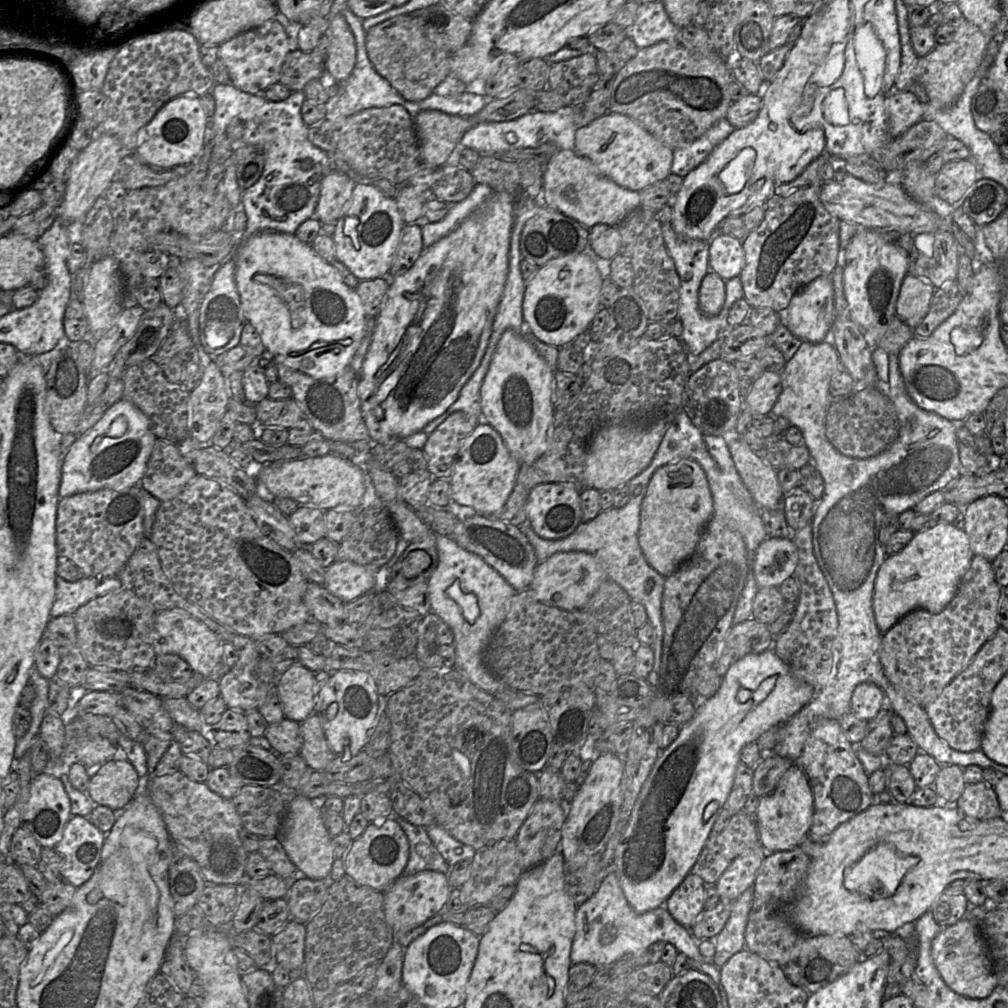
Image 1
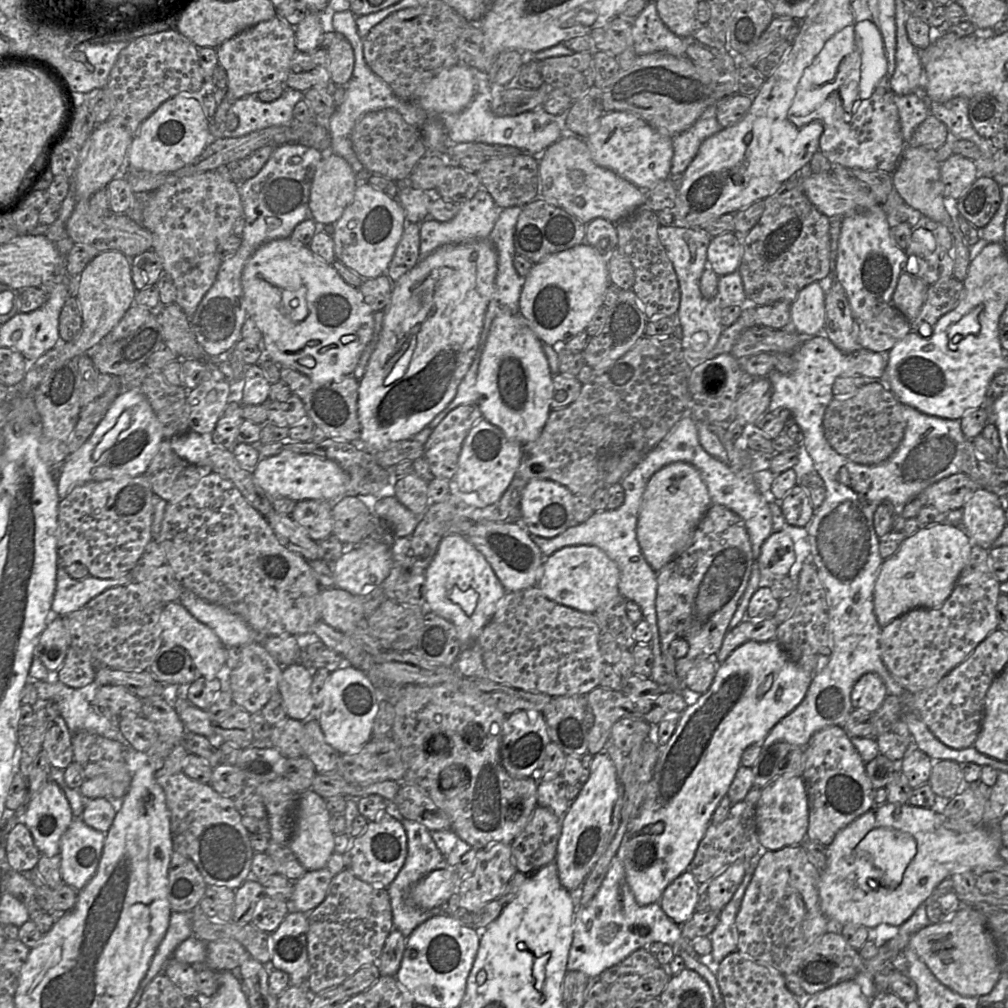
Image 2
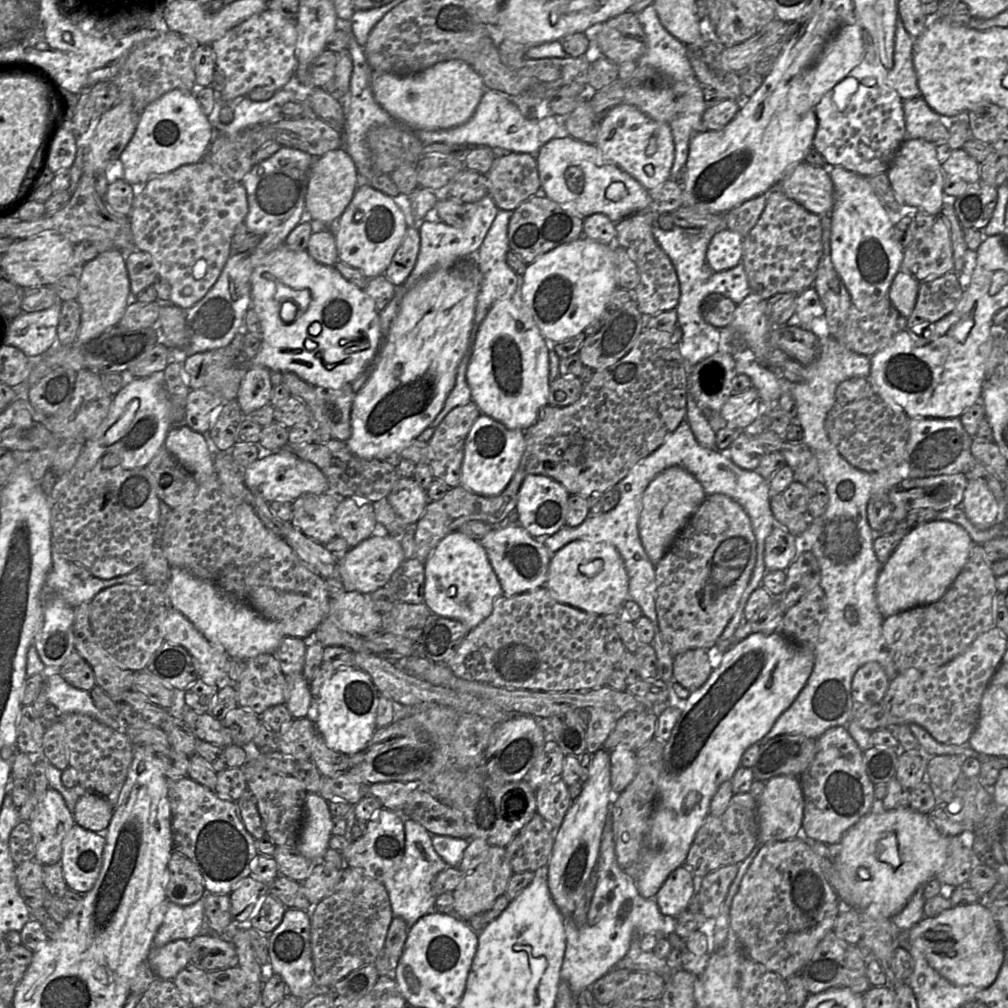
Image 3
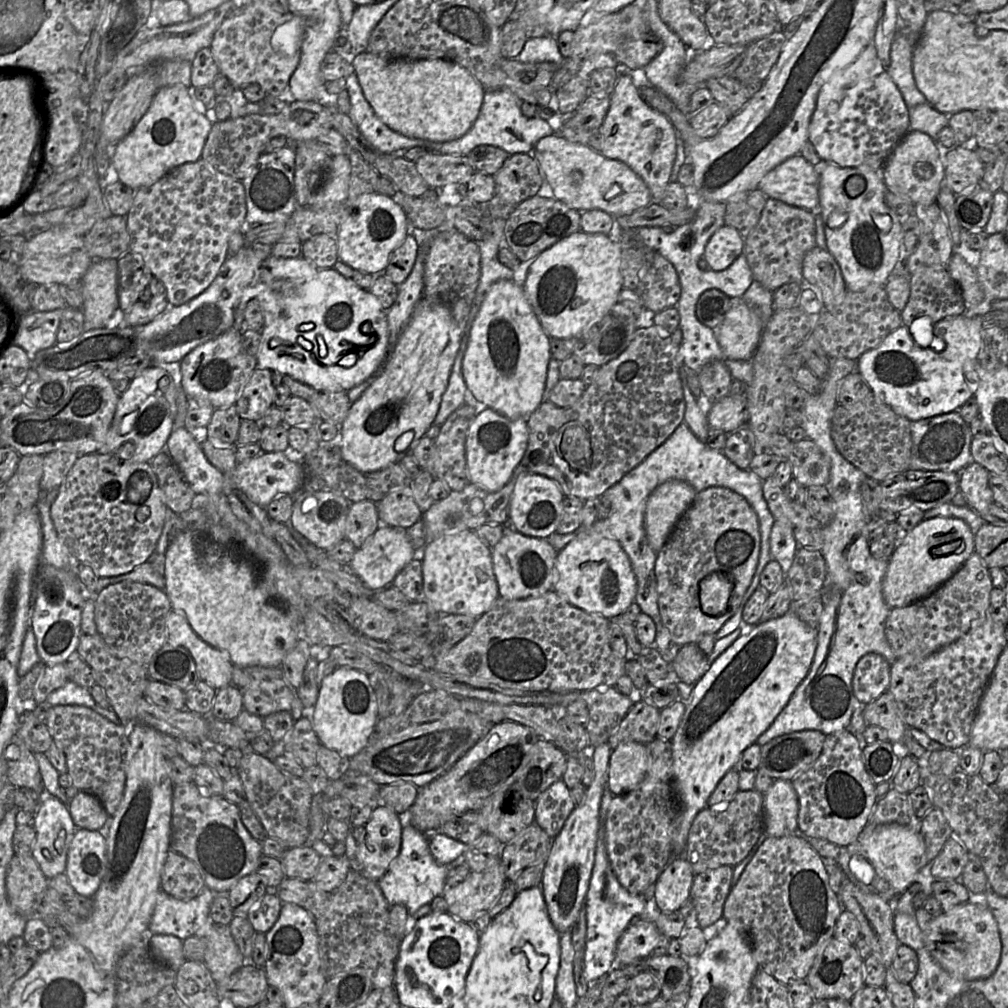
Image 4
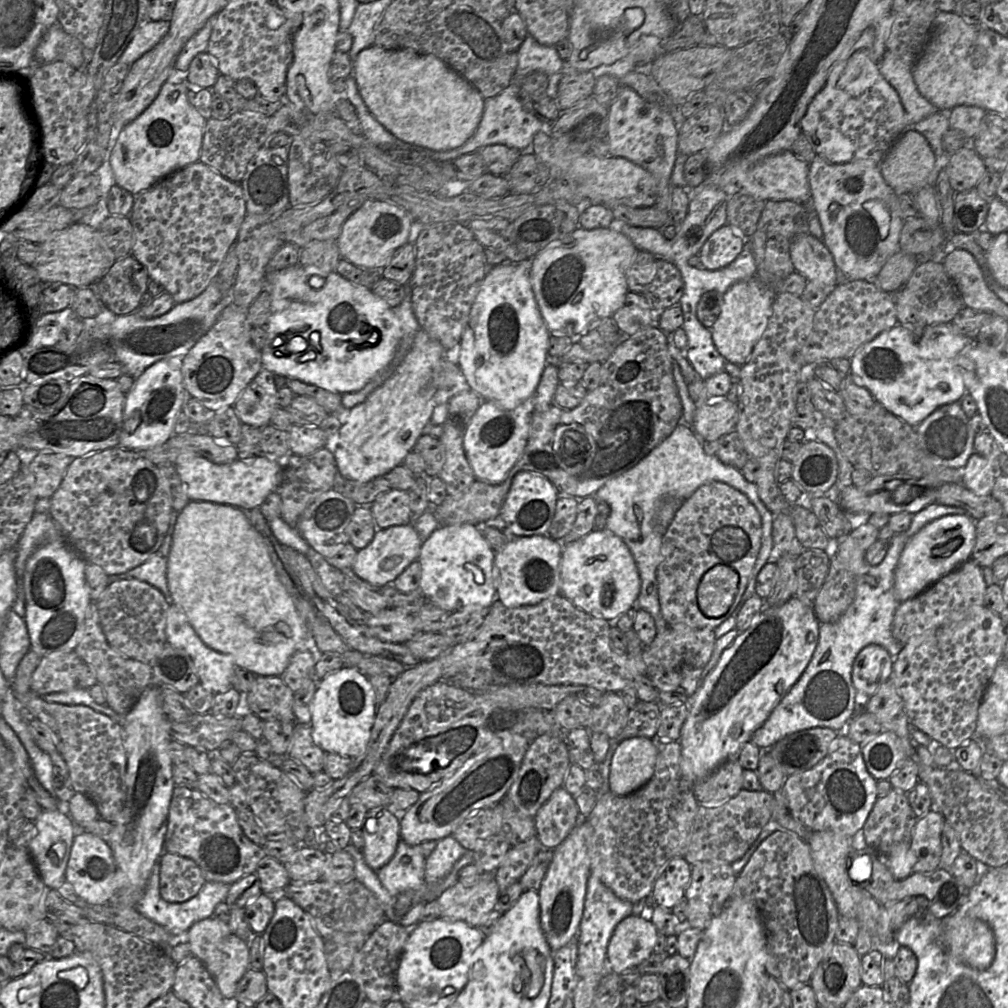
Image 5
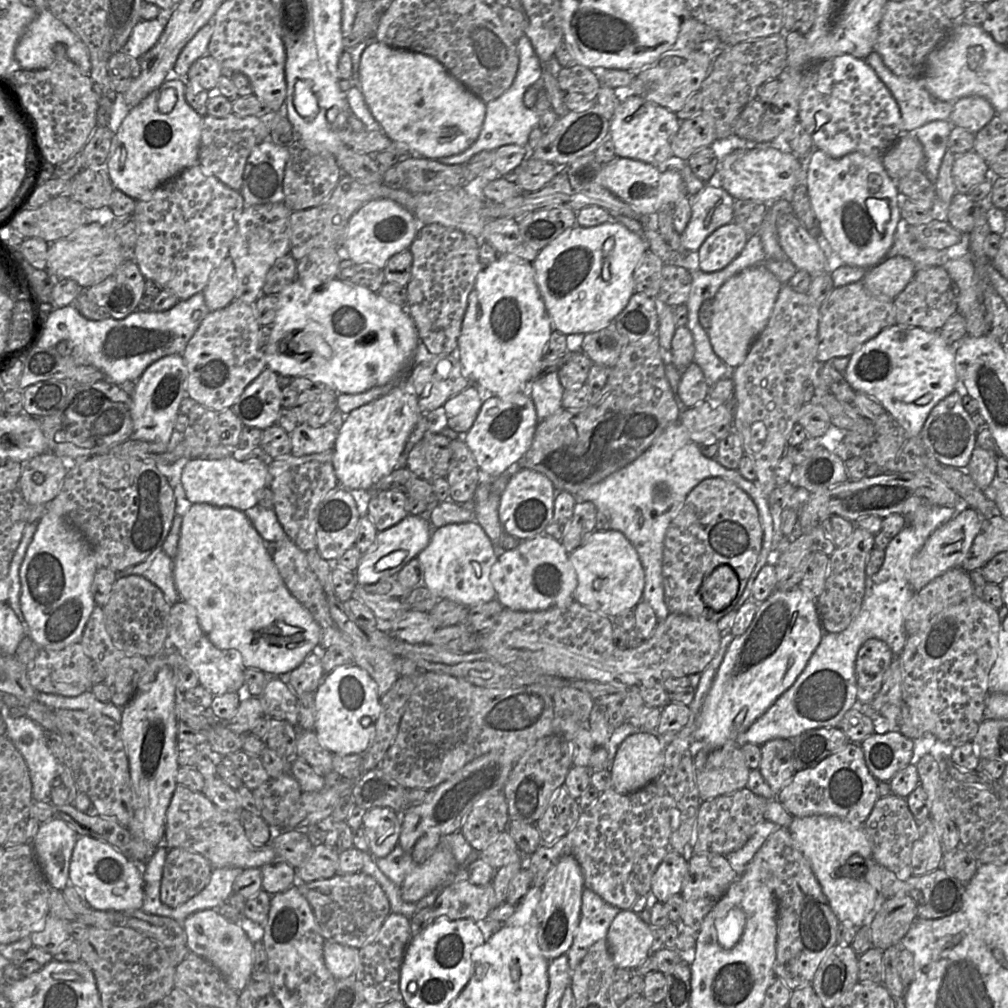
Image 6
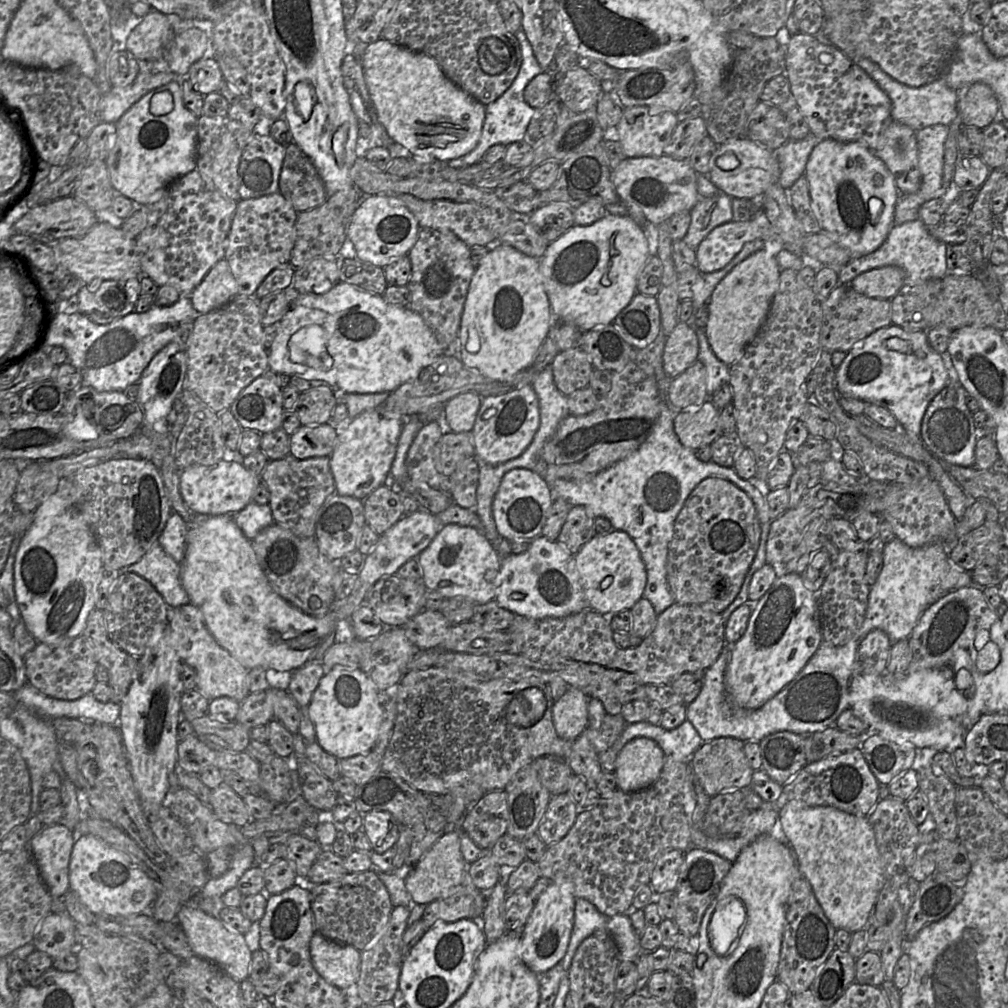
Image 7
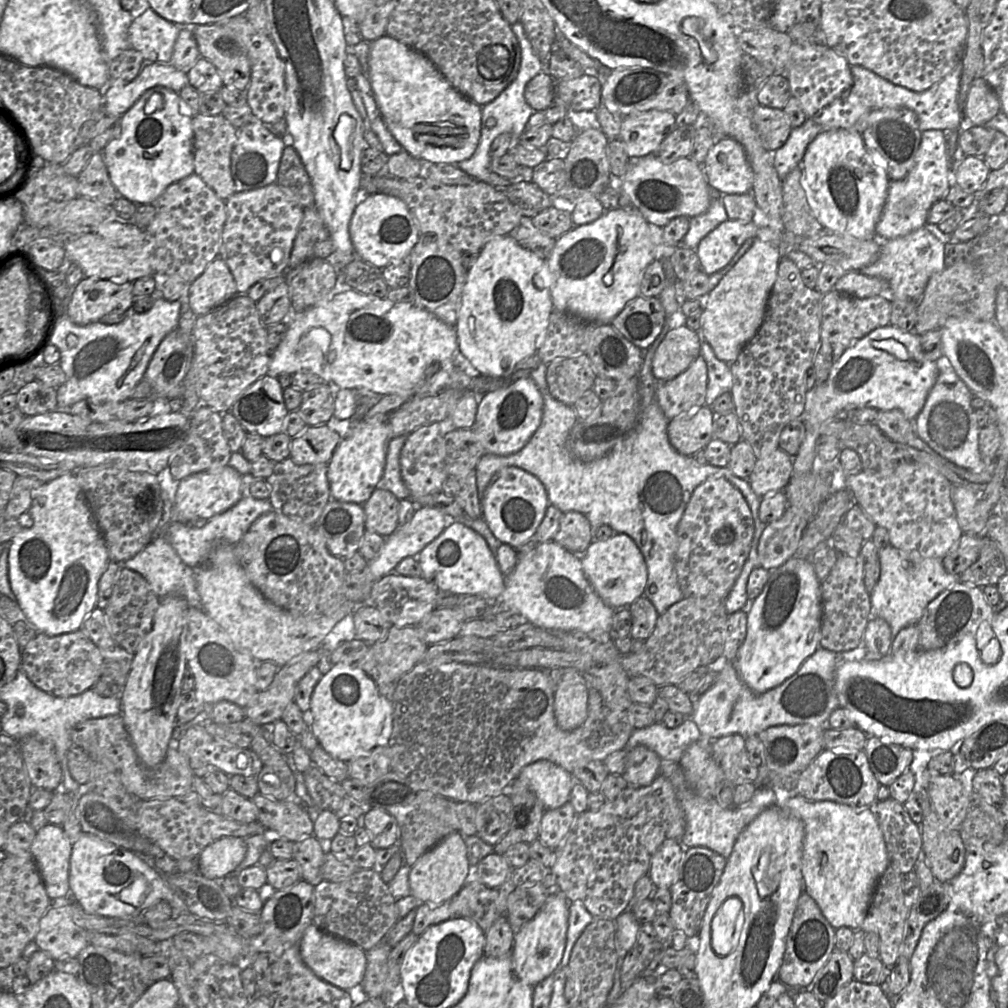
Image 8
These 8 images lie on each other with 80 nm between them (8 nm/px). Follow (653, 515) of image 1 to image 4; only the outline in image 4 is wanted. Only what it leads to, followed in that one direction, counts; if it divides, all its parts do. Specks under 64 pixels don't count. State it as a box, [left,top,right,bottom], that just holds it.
[644,480,697,553]

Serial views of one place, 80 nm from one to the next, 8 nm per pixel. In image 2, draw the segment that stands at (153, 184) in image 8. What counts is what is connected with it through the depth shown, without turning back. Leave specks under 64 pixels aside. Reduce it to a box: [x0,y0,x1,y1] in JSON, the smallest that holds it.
[128,94,209,173]

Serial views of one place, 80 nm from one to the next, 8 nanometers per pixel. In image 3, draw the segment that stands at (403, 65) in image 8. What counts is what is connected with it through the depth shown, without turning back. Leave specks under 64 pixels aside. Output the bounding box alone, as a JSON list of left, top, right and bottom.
[371,60,487,130]

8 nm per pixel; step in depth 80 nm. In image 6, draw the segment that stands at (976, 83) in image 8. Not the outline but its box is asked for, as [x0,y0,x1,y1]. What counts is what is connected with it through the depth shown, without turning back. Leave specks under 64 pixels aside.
[950,95,996,134]

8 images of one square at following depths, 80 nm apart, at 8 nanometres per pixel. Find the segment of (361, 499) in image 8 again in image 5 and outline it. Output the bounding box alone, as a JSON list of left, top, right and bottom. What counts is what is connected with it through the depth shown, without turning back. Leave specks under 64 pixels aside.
[333,329,444,483]

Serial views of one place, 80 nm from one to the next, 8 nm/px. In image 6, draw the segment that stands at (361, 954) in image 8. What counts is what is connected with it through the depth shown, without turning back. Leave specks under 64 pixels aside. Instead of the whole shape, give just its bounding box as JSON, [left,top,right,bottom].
[323,941,359,980]

